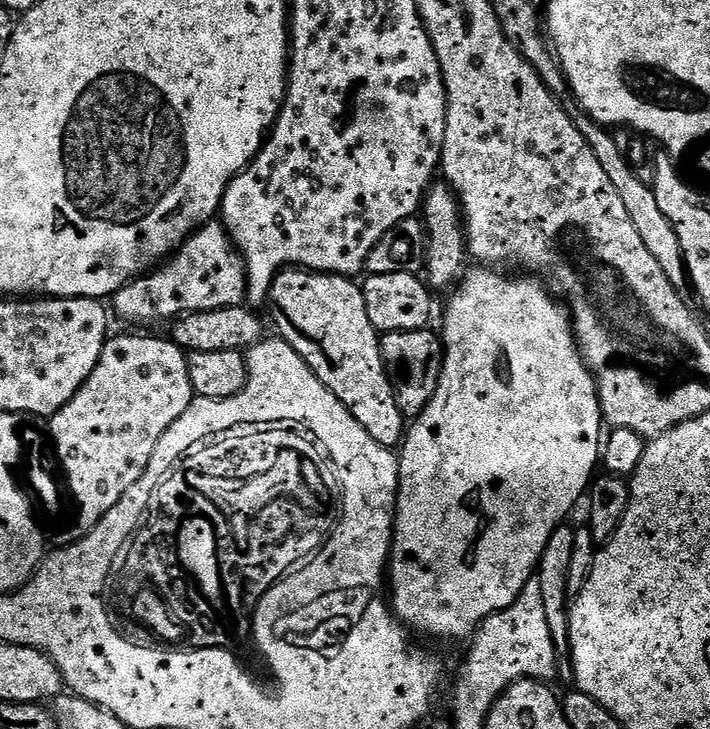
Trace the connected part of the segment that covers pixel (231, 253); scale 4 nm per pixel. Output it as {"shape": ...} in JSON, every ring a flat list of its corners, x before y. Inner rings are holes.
{"shape":[[209,222,197,228,163,268,164,272,149,271,115,292,116,312,122,319,132,324,160,324,163,320,175,322,195,312,222,310,245,303,248,271,244,257,223,223]]}

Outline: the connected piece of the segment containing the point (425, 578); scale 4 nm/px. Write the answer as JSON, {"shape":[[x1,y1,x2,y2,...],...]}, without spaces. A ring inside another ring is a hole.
{"shape":[[484,266,477,269,477,272,469,271,451,293,452,301,448,304,448,313,444,316,444,332,442,331,444,369,440,375,440,385,426,410,421,416,415,417,413,424,416,425,407,429,398,452,400,489,396,495,396,524,392,527,390,607,413,633,421,632,422,635,433,636,436,640,471,641,483,620,506,610,524,593,528,581,533,579,534,573,539,569,540,559,551,536,557,527,568,520,567,516,575,510,576,503,583,496,585,499,597,471,596,464,598,468,602,460,600,393,595,376,580,355,569,309,549,291,545,281,539,278,520,274,517,275,520,276,517,280,511,280,508,277,511,275,500,270,489,270]]}

